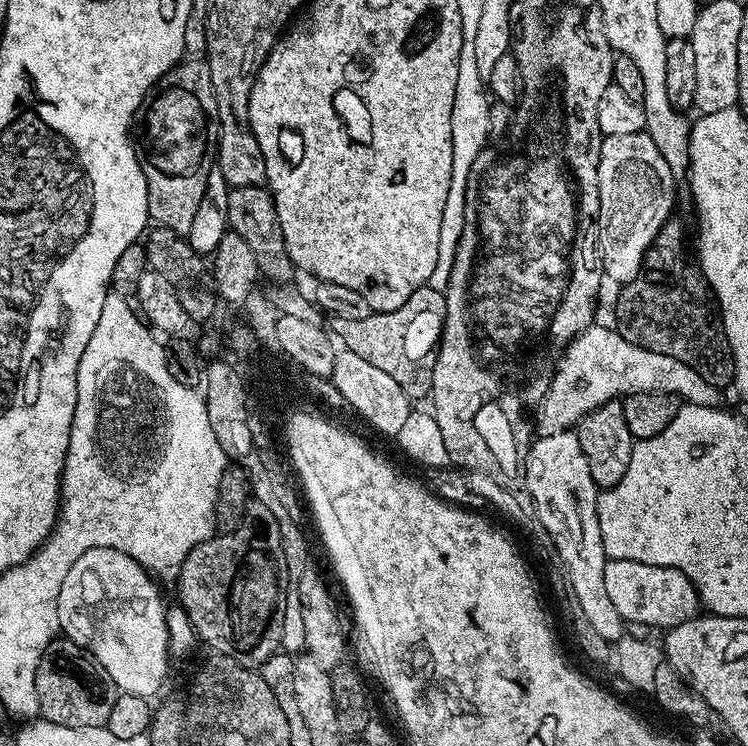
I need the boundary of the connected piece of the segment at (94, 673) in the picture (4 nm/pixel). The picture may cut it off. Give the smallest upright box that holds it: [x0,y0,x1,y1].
[36,638,118,728]

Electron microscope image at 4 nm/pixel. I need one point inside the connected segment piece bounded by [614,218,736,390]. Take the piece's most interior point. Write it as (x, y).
(668, 307)

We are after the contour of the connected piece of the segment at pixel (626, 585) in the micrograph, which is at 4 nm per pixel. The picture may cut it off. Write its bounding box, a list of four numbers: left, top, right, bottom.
[605,560,702,630]

